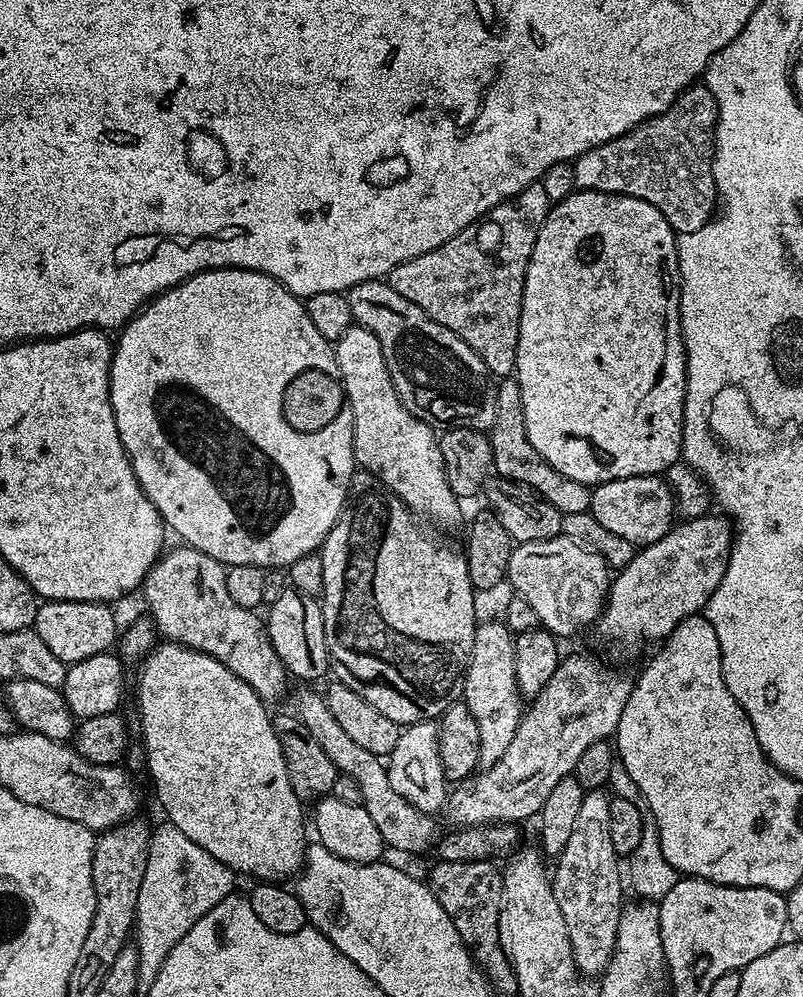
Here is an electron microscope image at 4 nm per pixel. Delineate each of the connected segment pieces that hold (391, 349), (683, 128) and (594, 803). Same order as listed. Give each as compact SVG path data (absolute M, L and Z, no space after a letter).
M383 279L362 282L348 289L346 295L353 321L378 338L394 390L414 418L440 430L469 428L487 433L494 426L497 381L458 334L434 322L426 310L402 298Z
M689 86L662 114L582 153L572 164L577 189L642 198L658 206L678 234L702 230L718 208L712 173L716 114L711 90Z
M585 791L584 797L582 798L582 806L578 810L578 819L574 821L574 830L570 834L570 839L566 842L566 850L562 850L562 854L555 861L555 864L556 872L554 868L550 879L552 882L552 889L554 890L554 898L558 902L558 910L562 910L562 918L566 922L566 934L568 935L570 946L572 947L572 961L576 963L577 973L583 974L585 977L587 977L586 975L595 976L595 978L599 977L612 959L612 954L615 950L615 936L618 934L621 909L624 908L626 904L626 898L624 898L624 888L626 892L626 884L622 879L622 860L621 857L616 855L616 851L614 850L614 841L610 839L610 796L607 791Z

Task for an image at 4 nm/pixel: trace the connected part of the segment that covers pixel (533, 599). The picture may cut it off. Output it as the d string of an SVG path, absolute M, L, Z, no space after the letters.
M566 535L542 542L516 544L510 554L507 583L521 596L540 619L539 627L557 638L572 636L583 628L591 629L604 611L610 587L610 569L603 558L574 542Z

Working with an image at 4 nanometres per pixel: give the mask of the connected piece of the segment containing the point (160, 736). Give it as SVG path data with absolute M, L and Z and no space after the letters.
M160 642L153 647L147 656L143 657L140 668L140 681L136 684L136 702L140 706L140 720L144 723L144 750L148 754L148 772L152 775L152 784L156 787L156 800L164 807L167 823L174 825L182 834L191 841L202 846L207 853L226 866L232 868L236 874L249 872L256 876L260 882L284 882L295 877L304 867L304 853L306 851L306 839L304 840L304 820L306 824L305 805L294 794L294 786L290 786L290 774L286 770L286 758L282 754L282 742L278 742L278 734L272 725L272 716L268 712L269 705L261 700L258 693L238 674L226 670L222 662L210 658L210 654L199 652L193 648L187 648L184 644Z

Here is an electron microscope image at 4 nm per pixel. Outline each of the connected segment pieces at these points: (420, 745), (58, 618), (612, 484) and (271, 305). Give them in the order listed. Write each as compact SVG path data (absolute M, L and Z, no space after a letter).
M425 718L417 724L409 724L398 738L398 746L386 758L386 767L390 786L410 802L410 806L418 806L418 810L436 814L445 807L450 795L449 781L442 774L442 758L438 758L438 727L431 724L431 719Z
M49 600L41 603L36 610L34 630L42 642L65 664L77 664L94 654L109 651L117 643L116 616L108 604L94 602L70 602L69 600Z
M659 475L611 480L592 488L590 511L602 526L606 526L606 530L610 530L610 534L618 534L618 538L626 538L626 542L634 546L653 544L673 527L674 493L667 479Z
M209 268L207 272L200 272L192 276L189 280L183 280L175 288L160 293L154 300L148 301L142 311L133 316L123 328L119 329L117 339L114 344L112 354L112 373L110 374L110 398L112 399L112 409L114 410L114 422L118 426L118 434L122 438L122 446L132 463L134 474L142 486L142 490L150 498L150 502L158 510L158 514L164 519L165 525L172 528L181 536L183 543L190 548L202 550L202 554L210 554L219 564L231 566L241 564L242 566L258 566L265 570L284 570L288 565L298 562L306 554L317 551L324 539L330 534L330 530L336 525L336 520L340 517L340 512L348 502L348 487L352 477L358 471L356 455L352 439L354 438L354 426L352 425L352 411L348 405L348 395L344 389L344 381L340 378L338 362L336 361L335 347L322 334L318 334L318 329L314 327L314 322L310 322L310 314L304 309L304 300L295 296L292 292L287 292L278 281L270 278L261 272L255 272L249 268Z

